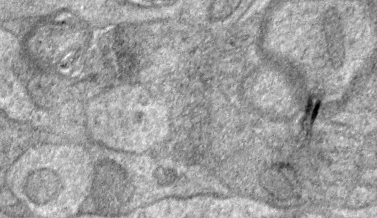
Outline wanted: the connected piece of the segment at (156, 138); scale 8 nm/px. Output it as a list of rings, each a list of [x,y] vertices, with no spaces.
[[[118,82],[85,103],[86,128],[91,141],[135,154],[158,150],[174,133],[169,103],[152,96],[148,86],[138,82]]]

